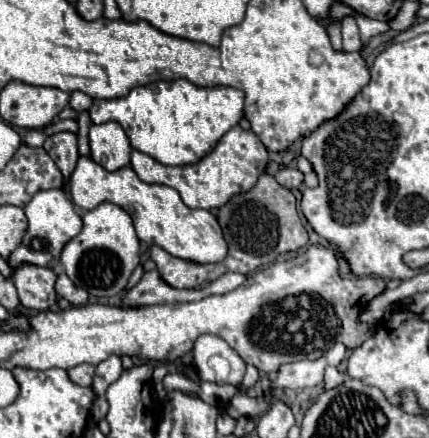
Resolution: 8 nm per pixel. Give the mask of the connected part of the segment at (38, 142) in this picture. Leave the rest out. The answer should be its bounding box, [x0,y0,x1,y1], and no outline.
[23,129,48,147]

